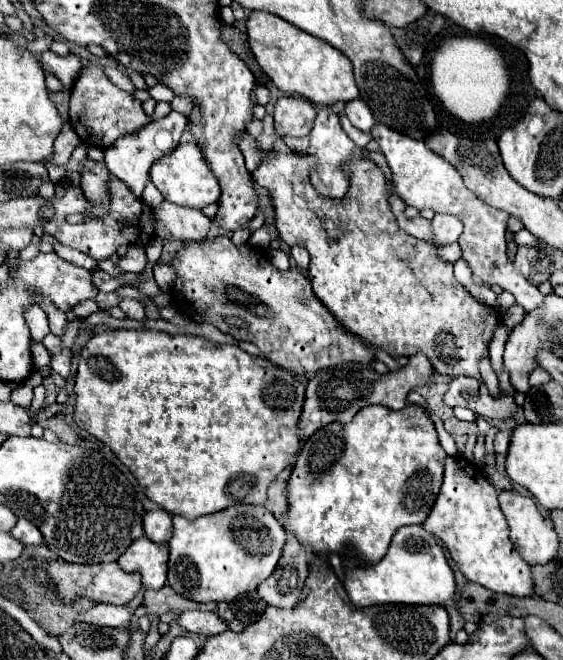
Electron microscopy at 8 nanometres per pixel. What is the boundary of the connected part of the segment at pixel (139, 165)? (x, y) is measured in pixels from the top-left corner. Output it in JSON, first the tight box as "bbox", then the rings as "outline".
{"bbox":[105,112,187,198],"outline":[[[171,112],[161,120],[151,120],[139,134],[133,136],[125,136],[121,140],[117,140],[111,148],[105,148],[105,166],[107,170],[119,178],[121,182],[125,182],[129,186],[129,190],[141,198],[141,192],[145,188],[145,182],[149,180],[149,168],[155,160],[163,158],[165,154],[171,154],[177,146],[179,146],[179,138],[183,134],[183,130],[187,128],[187,116],[181,112]]]}

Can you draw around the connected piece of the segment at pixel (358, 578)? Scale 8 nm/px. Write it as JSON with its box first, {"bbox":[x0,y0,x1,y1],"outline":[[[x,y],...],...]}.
{"bbox":[345,526,455,608],"outline":[[[423,526],[399,528],[391,540],[391,552],[387,552],[377,564],[357,566],[347,560],[345,568],[345,590],[357,608],[381,604],[429,604],[445,608],[455,600],[455,574],[443,548]]]}

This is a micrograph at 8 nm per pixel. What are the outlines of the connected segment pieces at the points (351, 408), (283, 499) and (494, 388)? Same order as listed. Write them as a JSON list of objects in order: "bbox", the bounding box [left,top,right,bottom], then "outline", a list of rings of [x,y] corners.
[{"bbox":[299,354,433,440],"outline":[[[415,354],[407,366],[403,366],[401,370],[389,372],[389,374],[379,374],[371,368],[367,370],[363,364],[357,364],[357,362],[347,362],[347,364],[335,366],[335,368],[321,370],[307,384],[305,406],[303,406],[303,414],[299,420],[301,438],[307,440],[315,430],[331,424],[333,420],[347,424],[353,420],[353,416],[361,408],[365,408],[369,404],[381,404],[391,410],[401,410],[405,406],[407,394],[415,386],[423,386],[431,374],[433,374],[433,368],[423,354]]]},{"bbox":[269,468,291,516],"outline":[[[291,468],[283,470],[277,480],[273,482],[273,486],[269,488],[269,502],[271,502],[271,512],[277,516],[285,516],[285,510],[287,510],[287,496],[285,496],[285,484],[287,484],[287,478],[291,474]]]},{"bbox":[479,358,499,396],"outline":[[[485,358],[485,360],[479,364],[479,368],[481,368],[481,376],[483,376],[483,380],[485,380],[487,388],[489,388],[489,394],[491,394],[491,396],[499,396],[499,382],[497,382],[497,376],[495,376],[491,364],[489,364],[489,358]]]}]

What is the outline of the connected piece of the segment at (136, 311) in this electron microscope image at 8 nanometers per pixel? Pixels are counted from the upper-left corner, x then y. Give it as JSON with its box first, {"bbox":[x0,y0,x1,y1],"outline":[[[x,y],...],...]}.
{"bbox":[119,298,145,320],"outline":[[[123,298],[119,302],[119,308],[127,314],[127,318],[145,320],[145,306],[139,300],[135,300],[135,298]]]}

